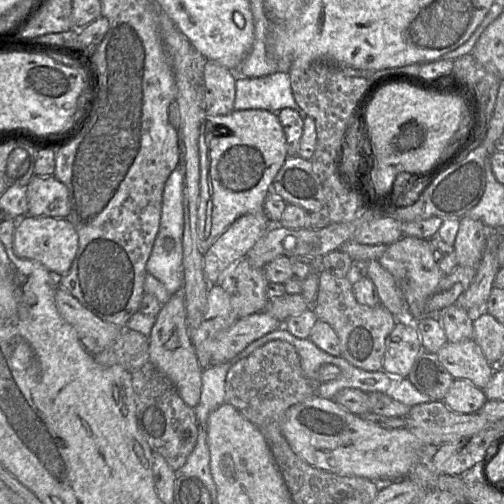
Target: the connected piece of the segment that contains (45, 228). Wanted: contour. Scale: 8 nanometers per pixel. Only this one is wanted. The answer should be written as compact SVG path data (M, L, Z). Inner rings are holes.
M25 215L18 220L13 249L17 256L41 263L58 277L66 274L73 264L78 251L78 234L66 218Z

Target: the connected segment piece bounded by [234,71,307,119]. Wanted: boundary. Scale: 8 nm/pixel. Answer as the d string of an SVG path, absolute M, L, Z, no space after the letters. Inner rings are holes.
M278 71L257 78L239 76L236 79L235 89L234 110L264 109L278 113L283 108L291 108L298 112L302 119L307 116L294 99L288 72Z

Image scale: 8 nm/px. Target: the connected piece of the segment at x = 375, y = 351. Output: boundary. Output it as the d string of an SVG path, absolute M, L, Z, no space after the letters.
M326 270L319 274L318 295L311 308L320 321L328 323L338 336L341 356L353 366L368 372L382 370L386 350L386 339L392 332L397 319L386 308L368 307L357 302L353 285Z

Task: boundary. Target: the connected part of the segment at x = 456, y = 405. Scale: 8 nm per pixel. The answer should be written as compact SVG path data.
M454 379L443 402L456 413L477 413L487 402L483 389L462 379Z

